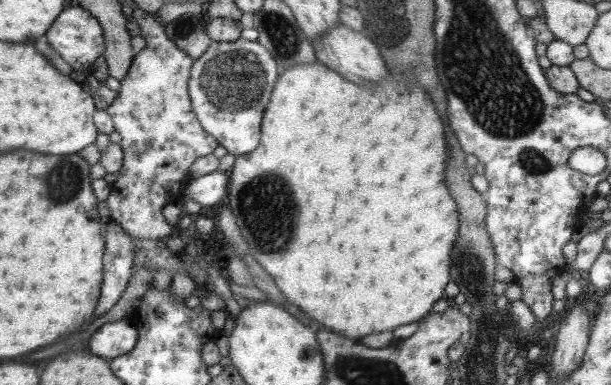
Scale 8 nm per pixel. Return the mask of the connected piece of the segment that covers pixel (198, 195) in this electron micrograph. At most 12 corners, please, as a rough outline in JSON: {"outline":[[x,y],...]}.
{"outline":[[228,172],[193,179],[183,199],[202,207],[218,204],[228,193]]}

